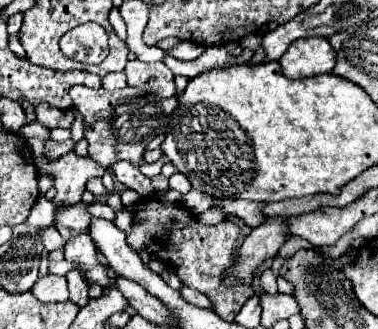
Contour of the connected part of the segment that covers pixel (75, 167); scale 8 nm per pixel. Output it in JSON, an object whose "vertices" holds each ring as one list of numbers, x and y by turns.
{"vertices":[[74,151,66,153,58,161,38,161,40,175,54,177,56,195,52,199,54,207,70,207,78,205,82,193,86,191,86,183,92,177,102,177,104,169,90,157,78,157]]}

